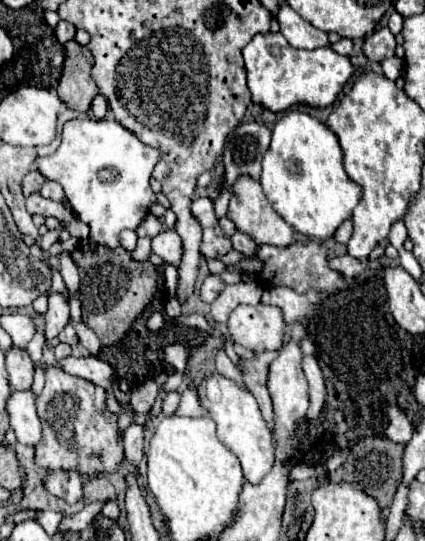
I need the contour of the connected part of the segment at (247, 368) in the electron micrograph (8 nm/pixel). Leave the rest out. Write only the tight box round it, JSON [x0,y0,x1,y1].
[243,351,279,443]

